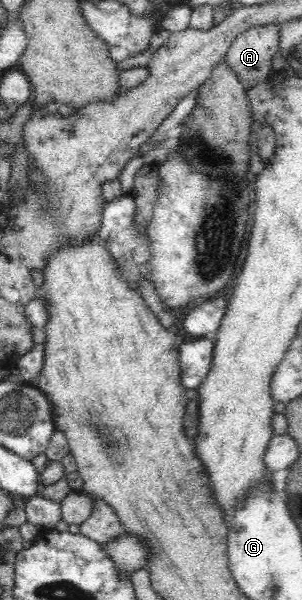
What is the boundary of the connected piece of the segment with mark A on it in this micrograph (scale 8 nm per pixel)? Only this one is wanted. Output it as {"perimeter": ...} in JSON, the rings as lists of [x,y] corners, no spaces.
{"perimeter":[[[280,23],[254,26],[243,31],[228,48],[223,61],[236,74],[243,89],[262,84],[271,71],[271,60],[277,53]]]}

